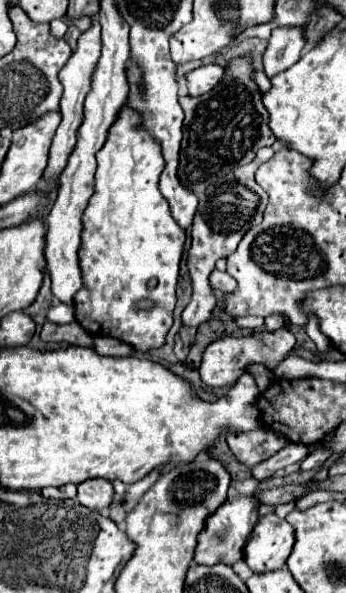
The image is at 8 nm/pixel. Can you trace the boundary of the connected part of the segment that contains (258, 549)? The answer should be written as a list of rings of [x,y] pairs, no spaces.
[[[274,513],[266,515],[254,527],[250,541],[244,549],[244,561],[254,573],[268,573],[282,569],[294,547],[294,529],[288,521],[278,519]]]

